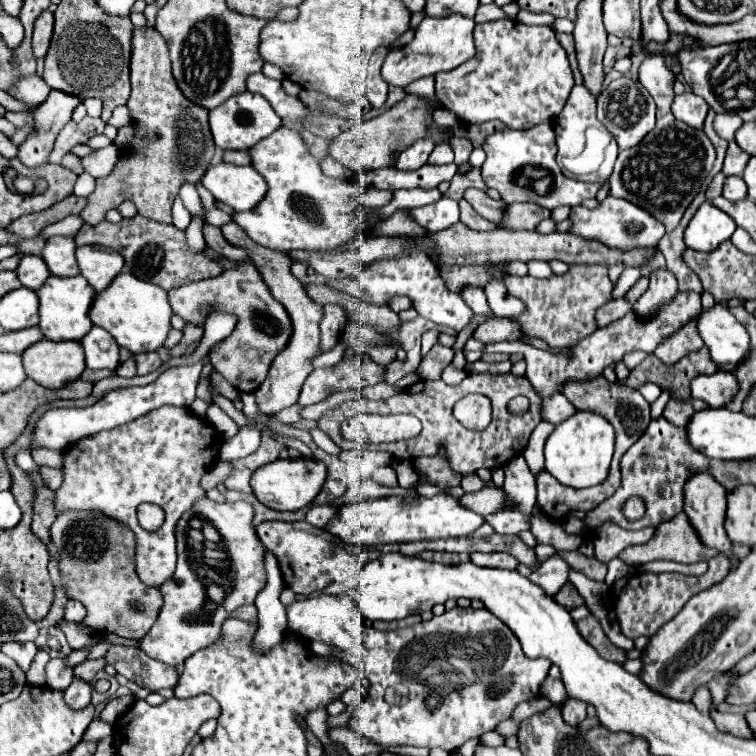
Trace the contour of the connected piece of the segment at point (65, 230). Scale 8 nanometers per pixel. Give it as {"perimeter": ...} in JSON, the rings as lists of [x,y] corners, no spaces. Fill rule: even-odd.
{"perimeter":[[[68,216],[68,218],[64,218],[64,220],[60,220],[60,222],[56,222],[56,224],[50,224],[48,228],[44,228],[44,232],[40,232],[40,236],[42,238],[52,238],[52,236],[70,236],[70,238],[74,238],[76,236],[76,232],[82,228],[82,220],[80,220],[80,216]]]}

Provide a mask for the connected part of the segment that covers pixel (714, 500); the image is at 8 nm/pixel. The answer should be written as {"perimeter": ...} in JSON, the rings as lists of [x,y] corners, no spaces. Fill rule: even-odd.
{"perimeter":[[[698,472],[698,474],[692,474],[686,484],[684,484],[684,512],[688,514],[692,526],[696,528],[700,540],[706,544],[706,546],[712,546],[716,550],[720,550],[722,554],[726,554],[734,564],[738,562],[734,556],[732,556],[732,542],[728,540],[728,534],[724,530],[724,520],[726,520],[726,488],[716,482],[712,478],[710,472]]]}

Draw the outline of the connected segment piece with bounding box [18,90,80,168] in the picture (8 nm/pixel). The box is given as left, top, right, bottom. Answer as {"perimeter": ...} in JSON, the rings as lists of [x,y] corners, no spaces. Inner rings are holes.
{"perimeter":[[[52,90],[48,100],[34,112],[32,134],[18,146],[18,158],[24,166],[40,166],[48,162],[54,140],[64,124],[70,120],[72,110],[80,100],[72,94]]]}

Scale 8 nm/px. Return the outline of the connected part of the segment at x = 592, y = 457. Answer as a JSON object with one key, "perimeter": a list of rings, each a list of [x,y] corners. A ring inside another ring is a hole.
{"perimeter":[[[576,412],[556,426],[544,448],[544,470],[570,488],[590,488],[606,480],[614,454],[614,428],[594,412]]]}

